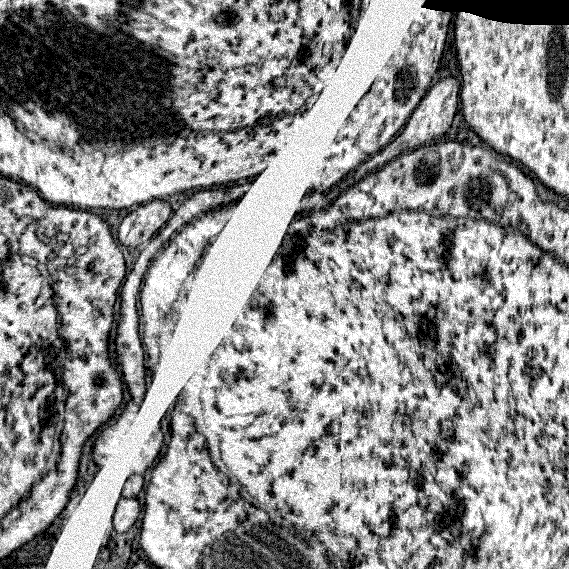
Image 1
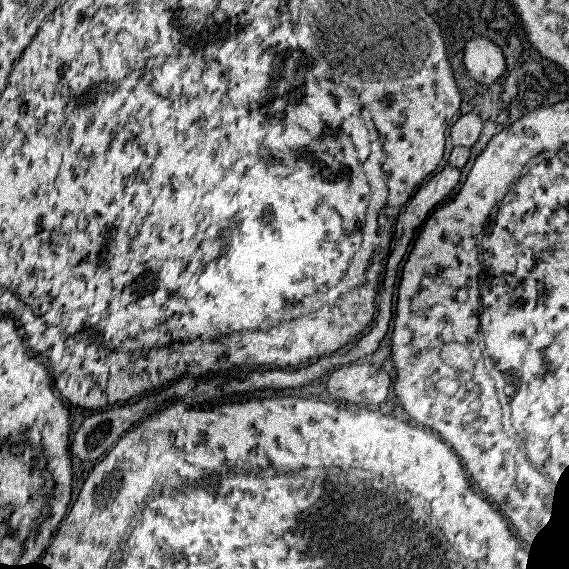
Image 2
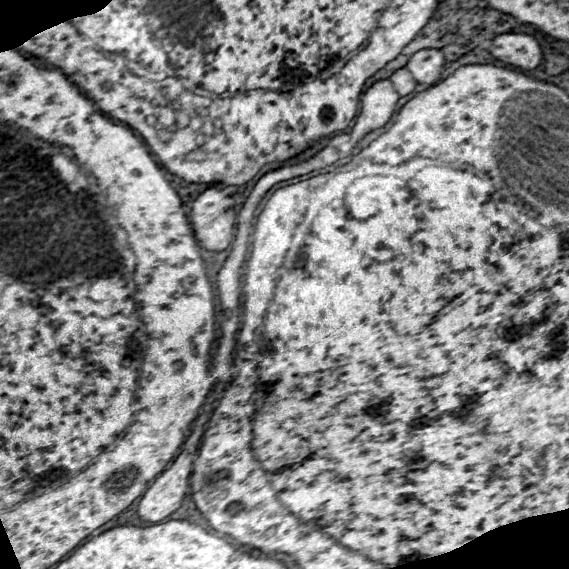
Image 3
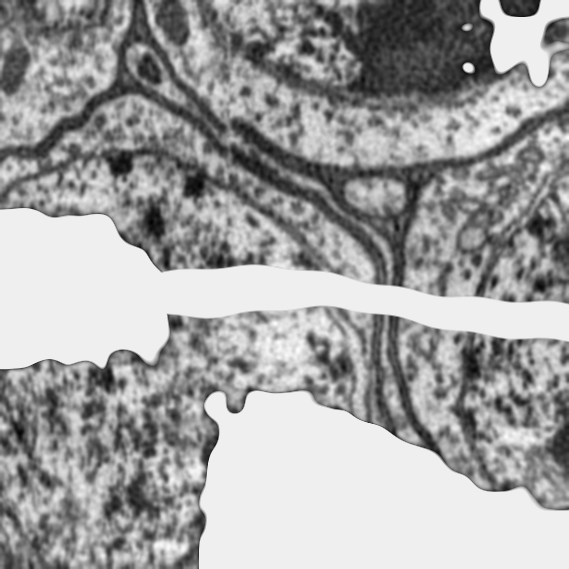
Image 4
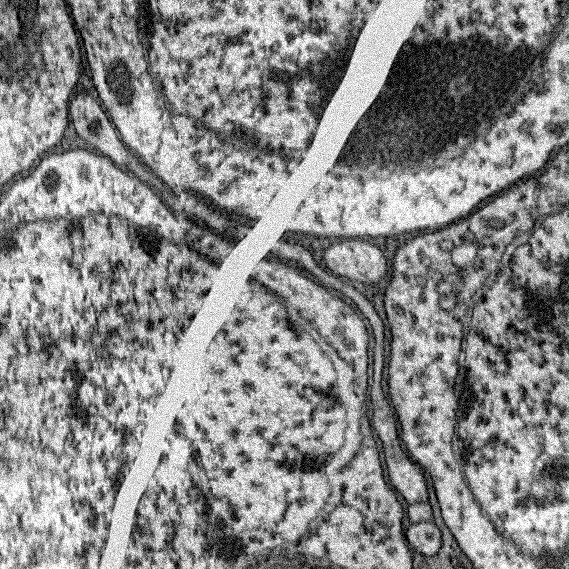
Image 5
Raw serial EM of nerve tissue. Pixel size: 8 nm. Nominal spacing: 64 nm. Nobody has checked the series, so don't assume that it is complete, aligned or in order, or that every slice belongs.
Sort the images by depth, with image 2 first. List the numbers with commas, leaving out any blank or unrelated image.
2, 4, 5, 3, 1

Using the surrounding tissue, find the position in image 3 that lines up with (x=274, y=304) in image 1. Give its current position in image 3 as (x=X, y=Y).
(x=307, y=284)

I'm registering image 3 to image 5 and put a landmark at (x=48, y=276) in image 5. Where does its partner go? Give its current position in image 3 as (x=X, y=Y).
(x=335, y=473)

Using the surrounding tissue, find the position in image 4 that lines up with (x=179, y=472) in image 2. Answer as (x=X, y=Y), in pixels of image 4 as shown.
(x=237, y=53)

